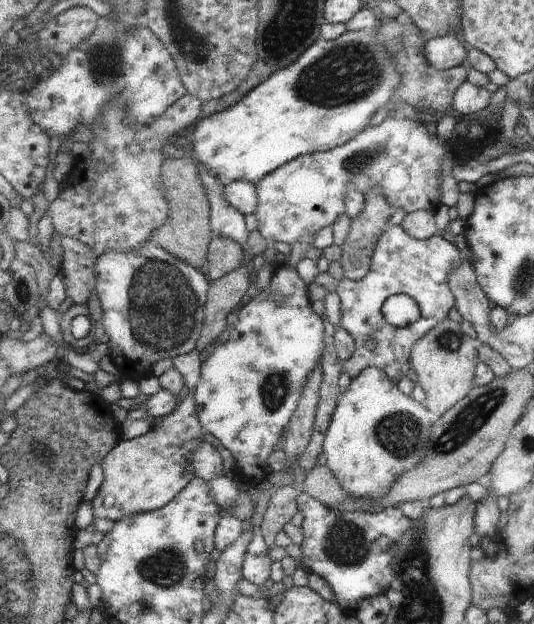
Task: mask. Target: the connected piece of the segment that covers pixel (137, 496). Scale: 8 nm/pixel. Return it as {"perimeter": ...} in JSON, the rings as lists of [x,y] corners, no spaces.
{"perimeter":[[[185,390],[176,408],[169,415],[160,419],[154,430],[148,430],[138,438],[120,440],[102,461],[104,479],[91,501],[95,517],[104,517],[114,523],[114,521],[124,518],[126,515],[131,515],[133,512],[153,511],[171,503],[198,477],[194,459],[199,446],[204,442],[203,437],[205,435],[208,434],[205,433],[205,428],[198,416],[196,392]]]}

